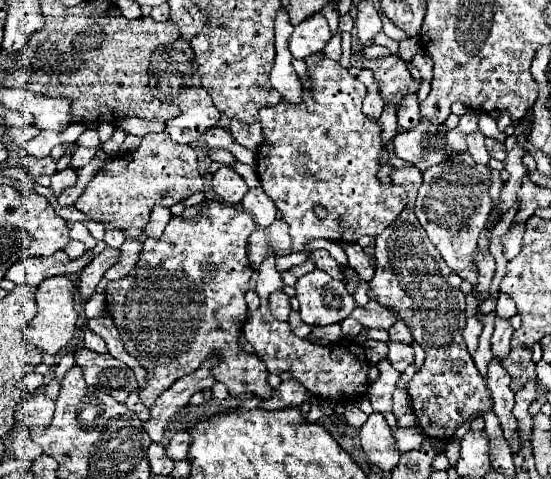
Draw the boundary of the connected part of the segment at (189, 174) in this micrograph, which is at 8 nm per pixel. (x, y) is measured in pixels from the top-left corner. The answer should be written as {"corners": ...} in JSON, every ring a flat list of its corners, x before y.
{"corners":[[160,132,160,134,146,134,136,152,110,158,106,162,106,166,92,178,92,182,86,186,84,194,76,200,74,206,80,212,84,212,88,216,88,220,102,222,106,228,118,228,118,230,126,230,130,226,144,228,148,224,150,210,156,204,170,208,170,206,184,202,188,196,202,192,202,190,204,190,204,182,202,182,202,176,198,174,198,162,196,162,194,148,188,144,172,142,168,132]]}

